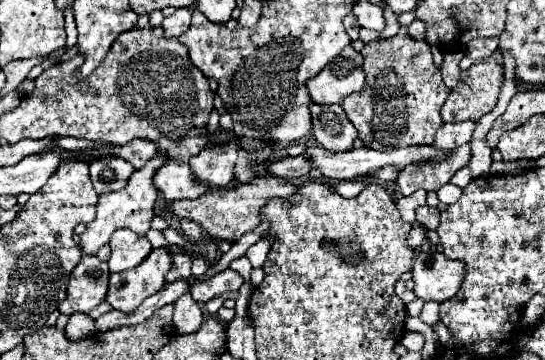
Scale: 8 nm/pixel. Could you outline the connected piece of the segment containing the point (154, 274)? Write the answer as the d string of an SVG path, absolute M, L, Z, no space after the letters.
M153 249L153 253L147 257L147 261L143 261L143 265L137 265L129 271L110 273L105 301L121 313L133 313L147 297L155 295L163 287L169 269L169 249Z

